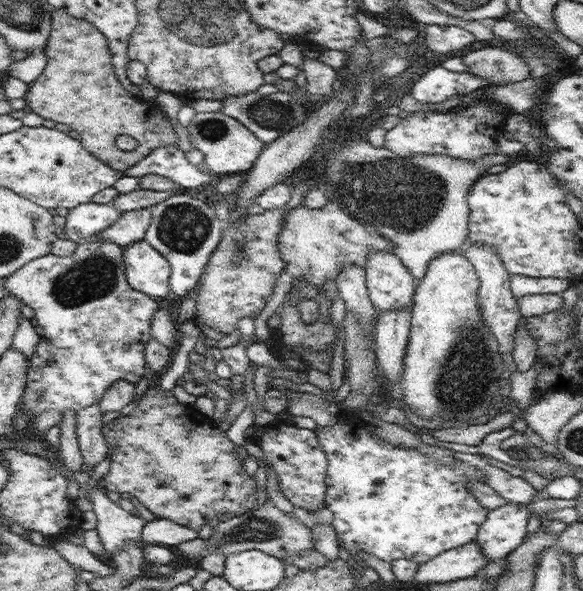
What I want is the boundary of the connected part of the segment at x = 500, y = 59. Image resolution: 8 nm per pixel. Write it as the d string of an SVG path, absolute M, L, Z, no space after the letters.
M493 45L464 55L462 61L470 73L485 80L486 88L522 82L531 73L521 56Z

